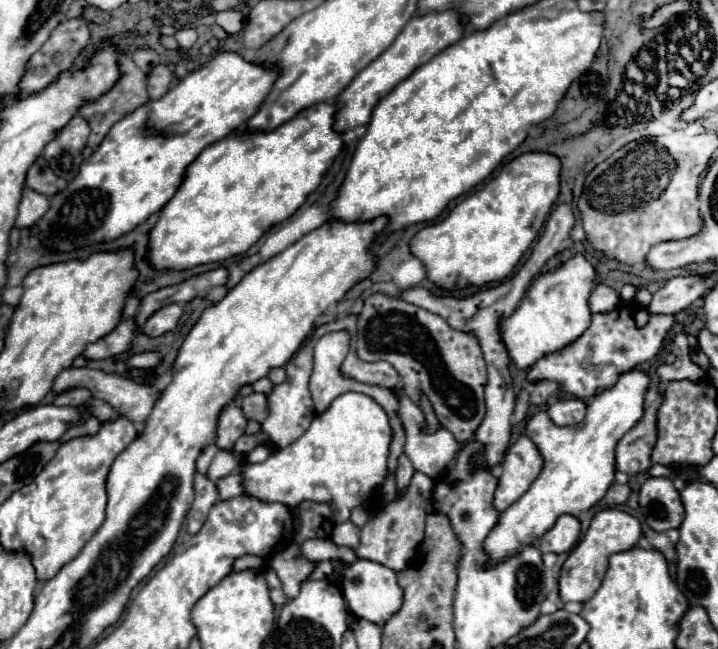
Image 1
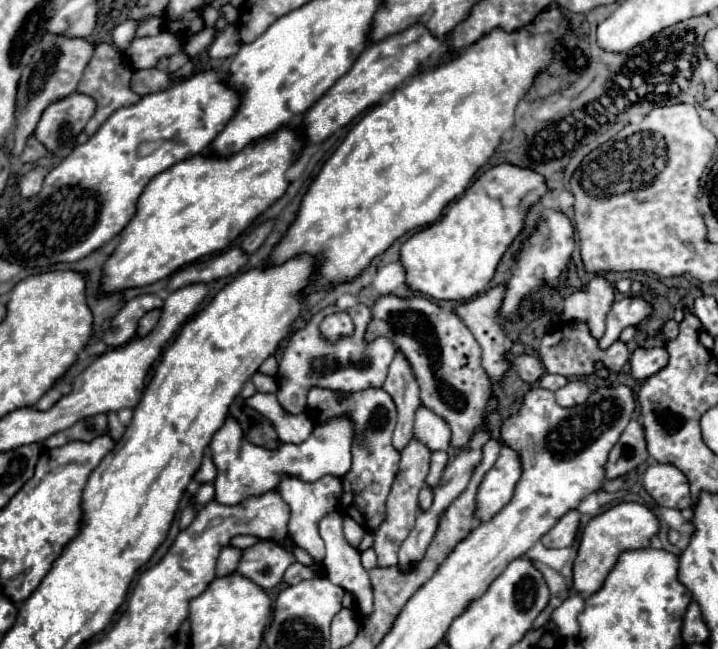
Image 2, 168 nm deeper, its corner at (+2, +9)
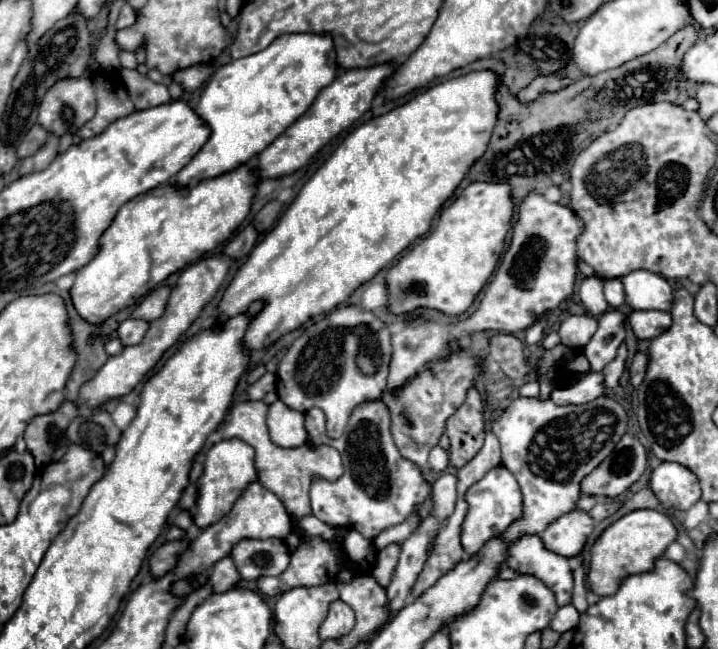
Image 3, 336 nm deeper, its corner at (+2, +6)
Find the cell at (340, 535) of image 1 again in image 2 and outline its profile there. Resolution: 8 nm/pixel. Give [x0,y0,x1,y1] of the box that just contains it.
[343,516,365,548]

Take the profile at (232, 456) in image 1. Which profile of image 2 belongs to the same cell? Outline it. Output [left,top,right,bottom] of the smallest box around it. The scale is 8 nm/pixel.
[195,456,217,484]

